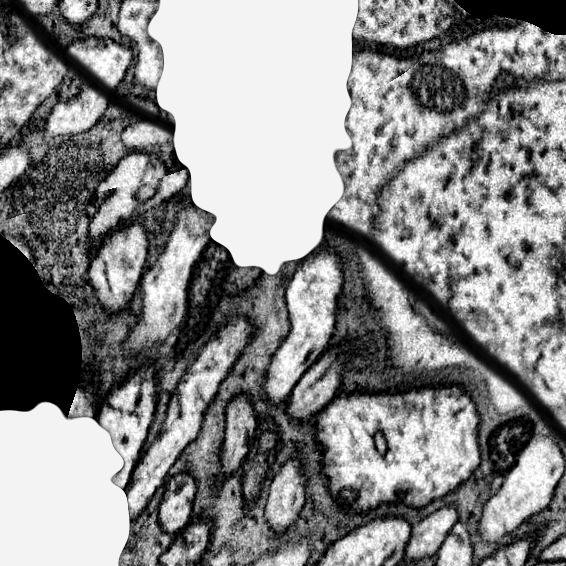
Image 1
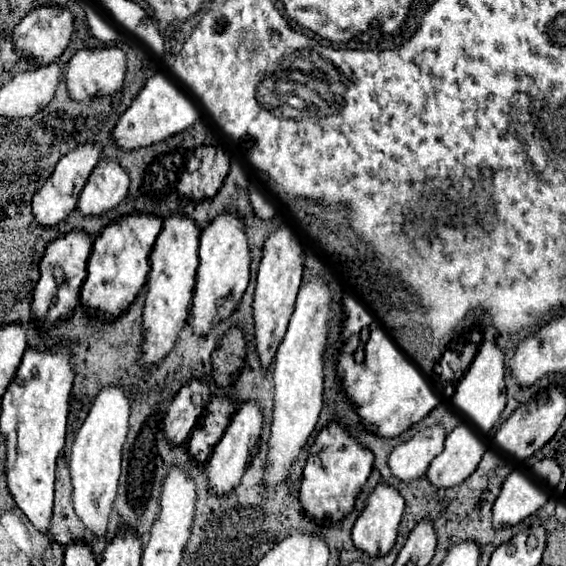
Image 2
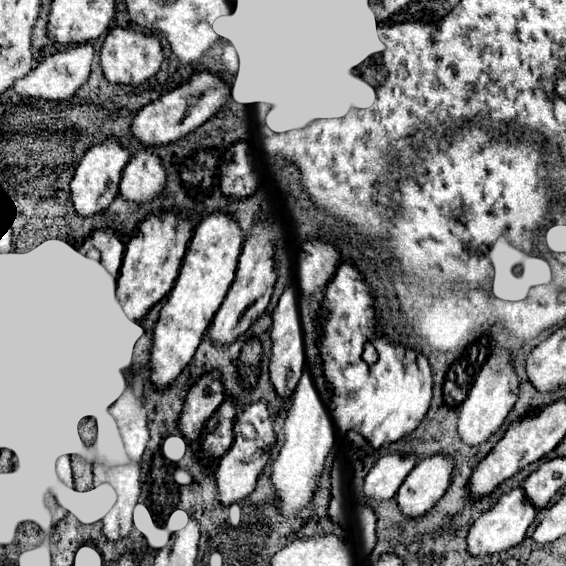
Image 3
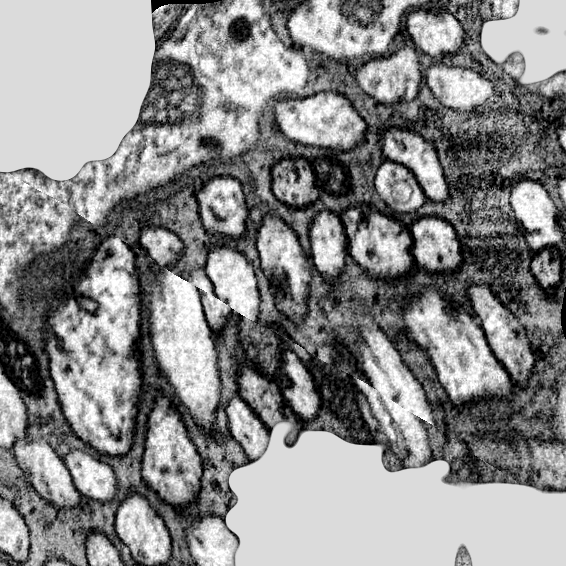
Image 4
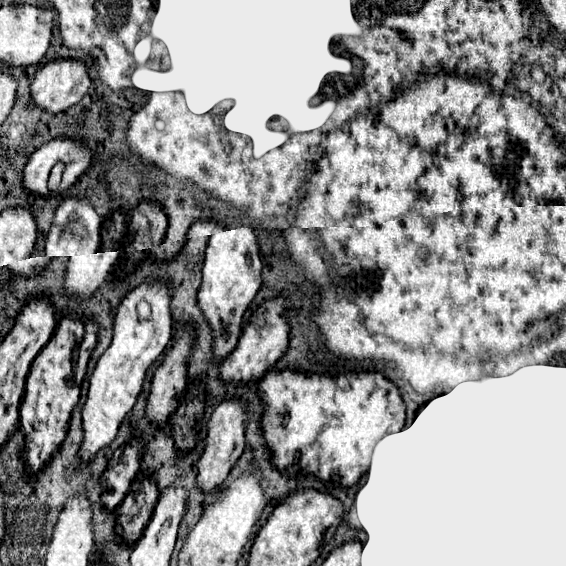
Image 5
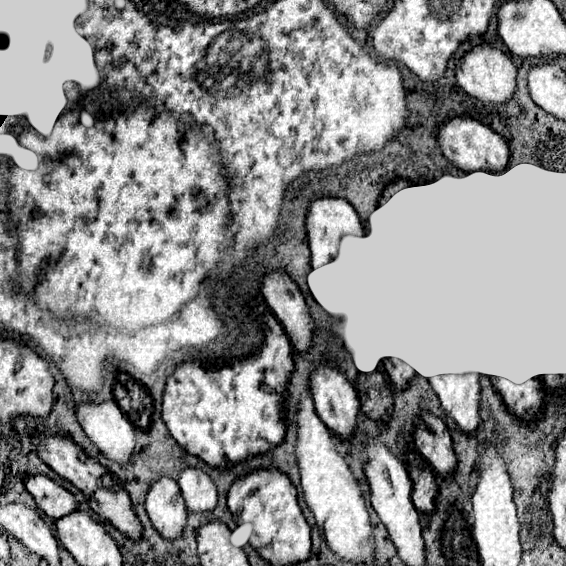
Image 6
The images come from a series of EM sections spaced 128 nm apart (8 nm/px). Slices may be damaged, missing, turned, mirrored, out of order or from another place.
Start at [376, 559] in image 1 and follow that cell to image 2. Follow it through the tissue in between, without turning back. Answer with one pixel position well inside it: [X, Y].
[338, 465]

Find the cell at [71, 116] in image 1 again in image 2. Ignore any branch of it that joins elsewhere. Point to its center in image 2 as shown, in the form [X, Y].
[25, 95]

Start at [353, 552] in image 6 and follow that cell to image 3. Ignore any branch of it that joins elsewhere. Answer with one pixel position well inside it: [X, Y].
[309, 435]

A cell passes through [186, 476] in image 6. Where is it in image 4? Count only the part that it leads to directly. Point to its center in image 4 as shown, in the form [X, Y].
[91, 479]

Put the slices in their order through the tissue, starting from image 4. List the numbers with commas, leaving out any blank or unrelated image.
4, 2, 3, 6, 5, 1

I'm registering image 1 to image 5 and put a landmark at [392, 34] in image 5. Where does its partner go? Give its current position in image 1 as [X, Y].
[500, 59]

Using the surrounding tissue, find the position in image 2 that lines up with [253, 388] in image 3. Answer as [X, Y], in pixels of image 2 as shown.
[223, 412]

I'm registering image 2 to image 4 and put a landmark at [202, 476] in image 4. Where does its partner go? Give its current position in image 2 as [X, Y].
[311, 459]

